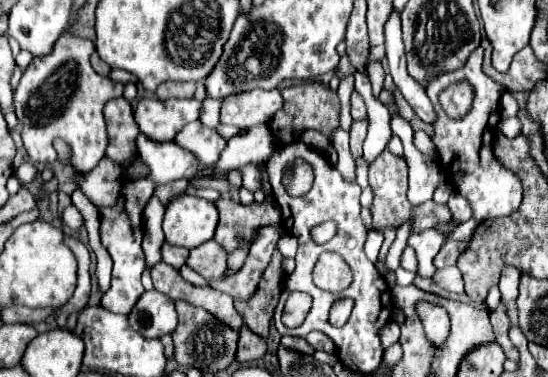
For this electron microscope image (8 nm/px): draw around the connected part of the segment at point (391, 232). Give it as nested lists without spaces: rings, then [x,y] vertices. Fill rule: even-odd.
[[[388,227],[383,231],[383,235],[384,241],[379,252],[379,261],[384,261],[384,259],[386,258],[388,250],[396,237],[396,229],[394,229],[394,227]]]

